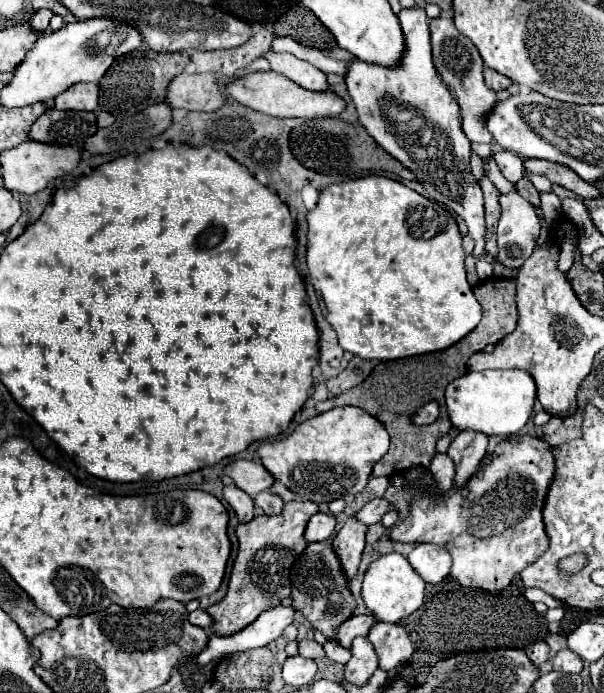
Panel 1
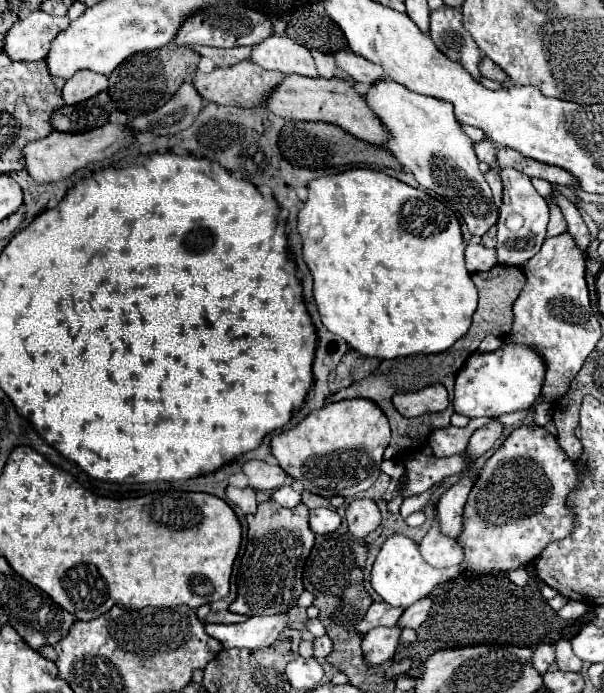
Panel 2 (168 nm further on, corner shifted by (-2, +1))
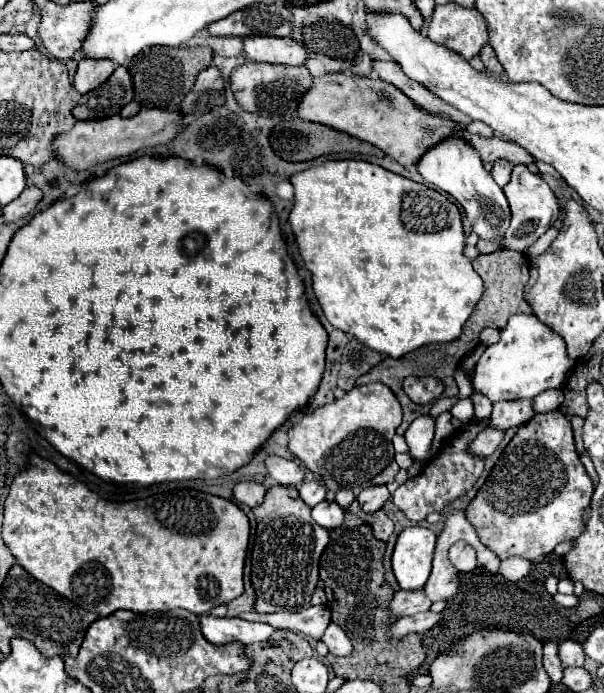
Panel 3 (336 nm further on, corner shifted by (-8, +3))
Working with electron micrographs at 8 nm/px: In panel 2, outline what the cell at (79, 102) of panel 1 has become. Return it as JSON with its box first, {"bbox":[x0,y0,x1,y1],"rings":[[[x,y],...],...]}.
{"bbox":[62,70,108,104],"rings":[[[78,70],[70,80],[66,80],[62,96],[66,104],[78,104],[96,96],[106,88],[108,88],[108,78],[104,74],[94,74],[92,70]]]}

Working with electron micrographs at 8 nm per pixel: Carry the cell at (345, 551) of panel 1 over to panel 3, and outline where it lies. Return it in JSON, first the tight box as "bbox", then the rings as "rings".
{"bbox":[358,486,390,514],"rings":[[[370,486],[370,488],[364,488],[360,494],[358,494],[358,502],[360,502],[360,508],[366,512],[366,514],[374,514],[378,512],[384,502],[388,500],[390,492],[386,486]]]}

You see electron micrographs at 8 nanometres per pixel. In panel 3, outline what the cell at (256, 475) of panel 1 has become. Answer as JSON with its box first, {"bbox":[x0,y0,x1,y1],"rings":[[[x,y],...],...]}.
{"bbox":[266,456,304,486],"rings":[[[268,456],[266,458],[266,470],[270,478],[282,486],[296,486],[304,478],[304,470],[300,468],[298,462],[286,460],[280,456]]]}

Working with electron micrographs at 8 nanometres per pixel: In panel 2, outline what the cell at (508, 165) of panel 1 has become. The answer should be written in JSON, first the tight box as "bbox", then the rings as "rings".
{"bbox":[496,168,548,266],"rings":[[[506,168],[500,172],[503,184],[502,206],[500,206],[500,220],[498,220],[498,242],[496,254],[500,264],[514,264],[522,266],[528,262],[542,246],[546,236],[548,224],[548,202],[536,192],[530,178],[514,168]]]}

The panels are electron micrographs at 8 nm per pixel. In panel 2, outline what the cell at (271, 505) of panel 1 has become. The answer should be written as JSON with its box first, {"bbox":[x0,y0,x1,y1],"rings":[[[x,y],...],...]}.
{"bbox":[272,486,302,508],"rings":[[[282,486],[272,494],[272,500],[276,500],[284,508],[294,508],[302,502],[302,492],[296,492],[292,486]]]}

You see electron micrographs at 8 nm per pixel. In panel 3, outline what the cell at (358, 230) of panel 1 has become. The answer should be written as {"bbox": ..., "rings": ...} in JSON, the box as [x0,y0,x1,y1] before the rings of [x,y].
{"bbox":[290,160,484,358],"rings":[[[330,160],[322,166],[308,168],[304,172],[298,172],[290,178],[294,184],[294,208],[290,212],[290,224],[296,234],[296,242],[302,254],[302,260],[306,268],[312,272],[312,282],[314,282],[314,294],[324,310],[324,316],[330,320],[330,324],[356,340],[360,340],[364,346],[390,356],[390,358],[400,358],[424,344],[446,344],[452,342],[460,336],[464,322],[470,318],[470,314],[476,308],[476,302],[484,294],[484,284],[482,278],[474,272],[470,260],[464,256],[464,246],[466,246],[466,236],[462,228],[462,216],[460,210],[452,200],[448,200],[444,194],[440,194],[434,188],[426,188],[418,182],[412,182],[404,176],[398,176],[390,170],[384,170],[382,166],[364,162],[364,160]]]}

